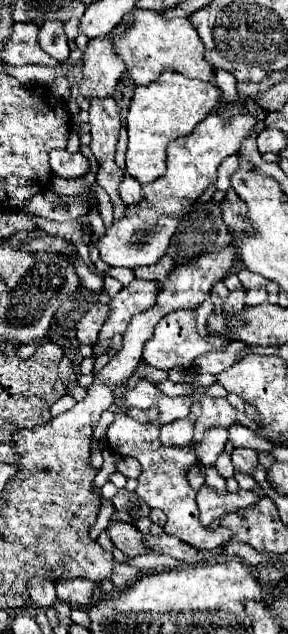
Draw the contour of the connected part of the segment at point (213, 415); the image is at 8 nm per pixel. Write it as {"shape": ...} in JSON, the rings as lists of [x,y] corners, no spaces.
{"shape":[[[196,396],[202,404],[202,416],[194,422],[194,440],[200,442],[208,428],[230,428],[232,424],[240,424],[238,410],[226,398],[208,398]]]}

